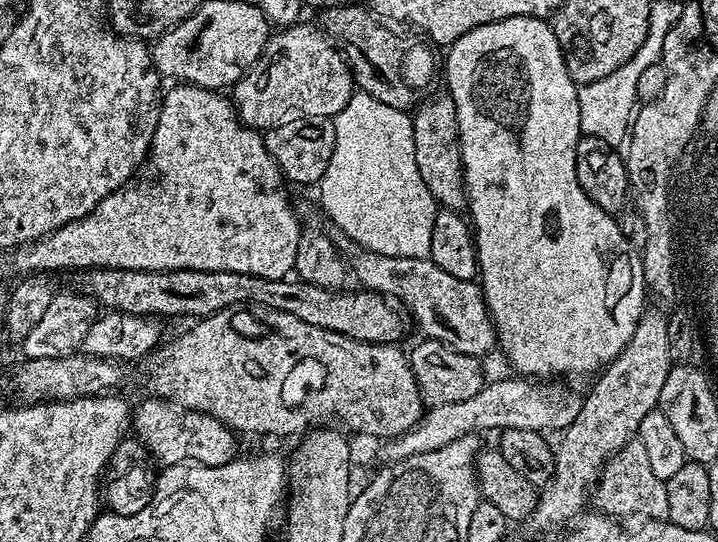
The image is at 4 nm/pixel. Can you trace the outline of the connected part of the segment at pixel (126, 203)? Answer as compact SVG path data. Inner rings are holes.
M183 82L172 86L165 91L160 106L158 126L154 130L154 138L150 149L150 172L162 182L155 182L149 186L146 182L137 182L130 188L124 188L120 192L118 202L104 202L102 214L96 214L96 218L104 216L104 222L110 222L110 230L114 234L114 250L104 250L104 254L94 254L94 262L104 262L104 268L133 268L139 272L173 272L174 270L202 270L203 272L237 272L243 276L261 276L267 280L285 279L295 269L298 258L298 238L300 237L301 221L296 221L292 208L288 205L288 192L284 189L285 177L280 168L269 154L264 144L263 135L257 129L250 128L240 121L236 115L236 106L231 99L228 100L223 91L215 88L199 88L197 84L185 84ZM156 218L164 218L164 228L156 228Z

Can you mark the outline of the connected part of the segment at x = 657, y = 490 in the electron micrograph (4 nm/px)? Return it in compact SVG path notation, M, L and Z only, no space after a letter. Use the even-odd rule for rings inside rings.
M633 438L604 463L604 471L594 485L594 504L603 515L613 518L644 516L645 521L650 521L667 517L664 481L654 474L646 455L646 446L642 446L639 438Z

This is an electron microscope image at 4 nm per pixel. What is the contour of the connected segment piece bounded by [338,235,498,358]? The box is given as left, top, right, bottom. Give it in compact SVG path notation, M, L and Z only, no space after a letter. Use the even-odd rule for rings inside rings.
M346 235L339 237L338 247L353 277L357 281L361 280L364 283L361 285L367 291L389 297L412 312L418 311L420 304L424 307L420 324L424 327L425 337L440 340L456 352L477 358L484 358L492 347L497 347L496 326L492 323L492 315L488 313L484 290L478 286L476 280L454 278L454 274L446 274L446 270L442 270L442 266L438 266L430 258L402 258L378 254L355 244Z

